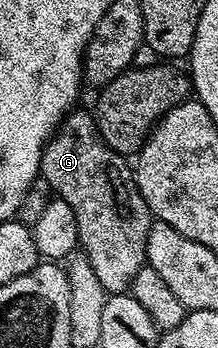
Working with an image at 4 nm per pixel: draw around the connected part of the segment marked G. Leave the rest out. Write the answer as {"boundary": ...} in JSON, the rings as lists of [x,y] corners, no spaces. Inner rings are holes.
{"boundary":[[[76,108],[65,114],[59,131],[44,145],[39,177],[46,180],[55,197],[74,208],[74,220],[78,220],[79,249],[94,268],[102,288],[109,294],[123,294],[131,287],[134,276],[138,276],[138,272],[146,264],[146,236],[154,219],[148,211],[146,200],[142,200],[142,192],[138,192],[136,175],[129,159],[105,144],[97,131],[95,117],[89,111],[87,114],[80,109]]]}

